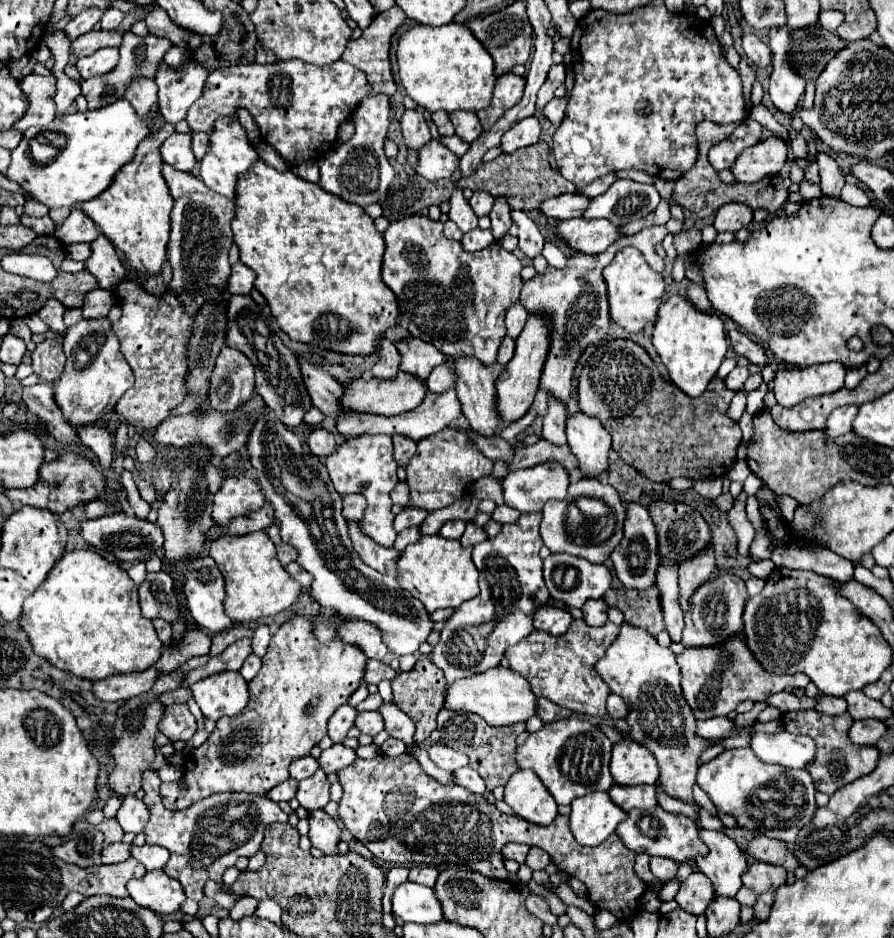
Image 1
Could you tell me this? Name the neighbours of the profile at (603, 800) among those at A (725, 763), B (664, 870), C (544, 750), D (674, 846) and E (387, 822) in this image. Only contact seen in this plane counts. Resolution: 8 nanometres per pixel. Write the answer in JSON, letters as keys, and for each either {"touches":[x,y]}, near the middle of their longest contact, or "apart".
{"A":"apart","B":"apart","C":{"touches":[587,793]},"D":{"touches":[620,822]},"E":{"touches":[582,844]}}

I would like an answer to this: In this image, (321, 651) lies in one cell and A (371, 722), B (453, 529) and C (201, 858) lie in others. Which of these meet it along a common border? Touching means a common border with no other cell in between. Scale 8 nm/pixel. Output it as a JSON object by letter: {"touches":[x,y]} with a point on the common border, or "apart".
{"A":"apart","B":"apart","C":{"touches":[204,797]}}

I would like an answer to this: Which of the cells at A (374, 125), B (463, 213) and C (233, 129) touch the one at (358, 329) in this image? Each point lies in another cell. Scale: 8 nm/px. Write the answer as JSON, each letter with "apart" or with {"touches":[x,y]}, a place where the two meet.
{"A":{"touches":[339,196]},"B":"apart","C":{"touches":[238,178]}}

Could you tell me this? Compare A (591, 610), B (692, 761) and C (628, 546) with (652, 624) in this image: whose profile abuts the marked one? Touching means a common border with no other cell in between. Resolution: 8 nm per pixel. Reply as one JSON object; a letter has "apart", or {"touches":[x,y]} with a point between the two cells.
{"A":{"touches":[606,602]},"B":{"touches":[641,628]},"C":{"touches":[639,589]}}

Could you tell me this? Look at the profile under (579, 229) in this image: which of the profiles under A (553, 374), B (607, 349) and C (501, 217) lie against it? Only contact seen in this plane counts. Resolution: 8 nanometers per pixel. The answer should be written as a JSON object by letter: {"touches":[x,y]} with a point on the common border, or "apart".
{"A":{"touches":[601,251]},"B":"apart","C":"apart"}

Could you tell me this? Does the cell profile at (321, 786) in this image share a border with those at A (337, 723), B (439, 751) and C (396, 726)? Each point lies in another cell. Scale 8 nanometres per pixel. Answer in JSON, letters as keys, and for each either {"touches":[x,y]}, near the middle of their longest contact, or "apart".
{"A":"apart","B":"apart","C":"apart"}

